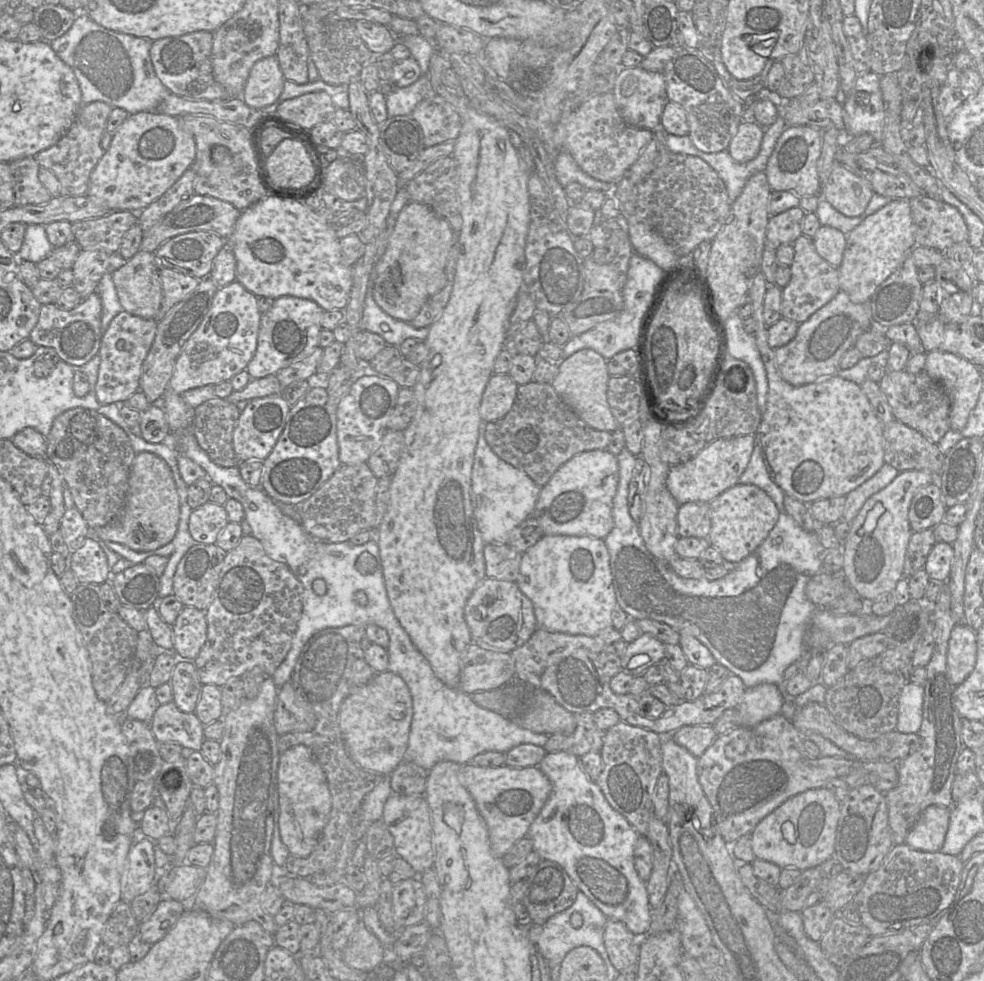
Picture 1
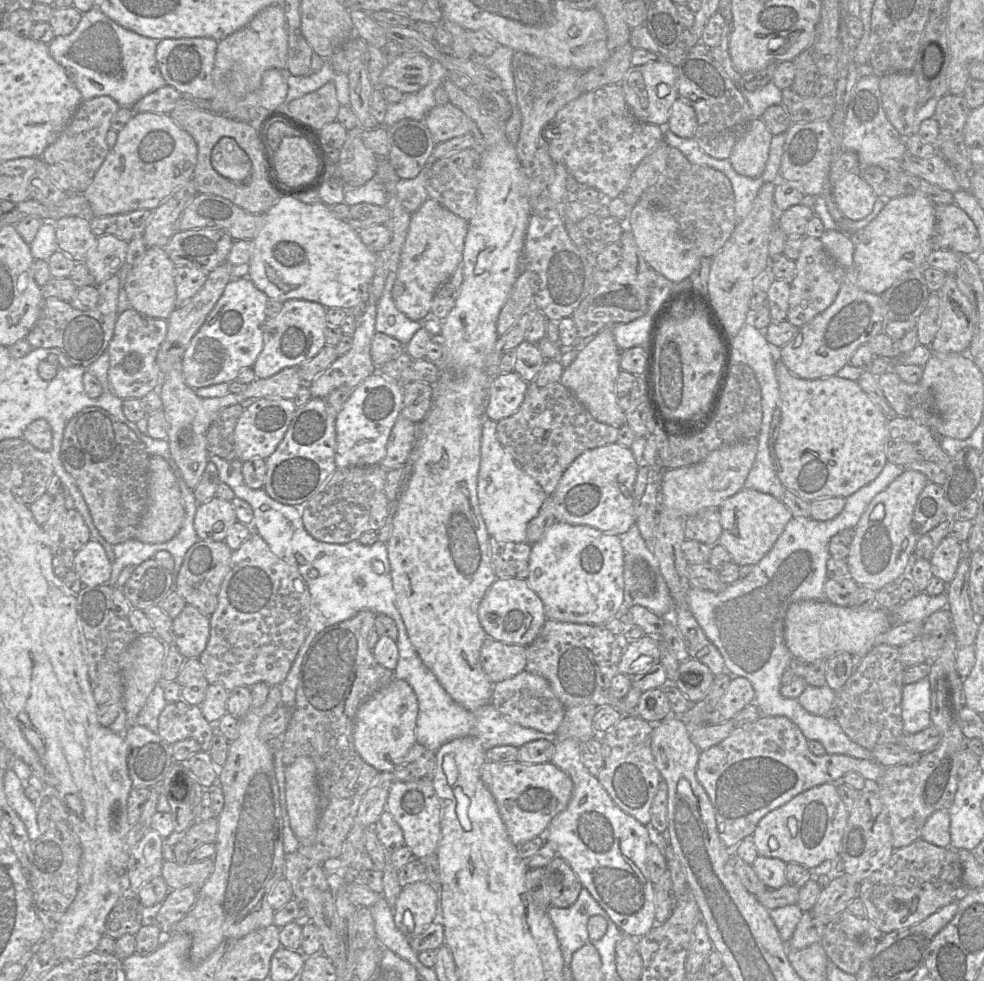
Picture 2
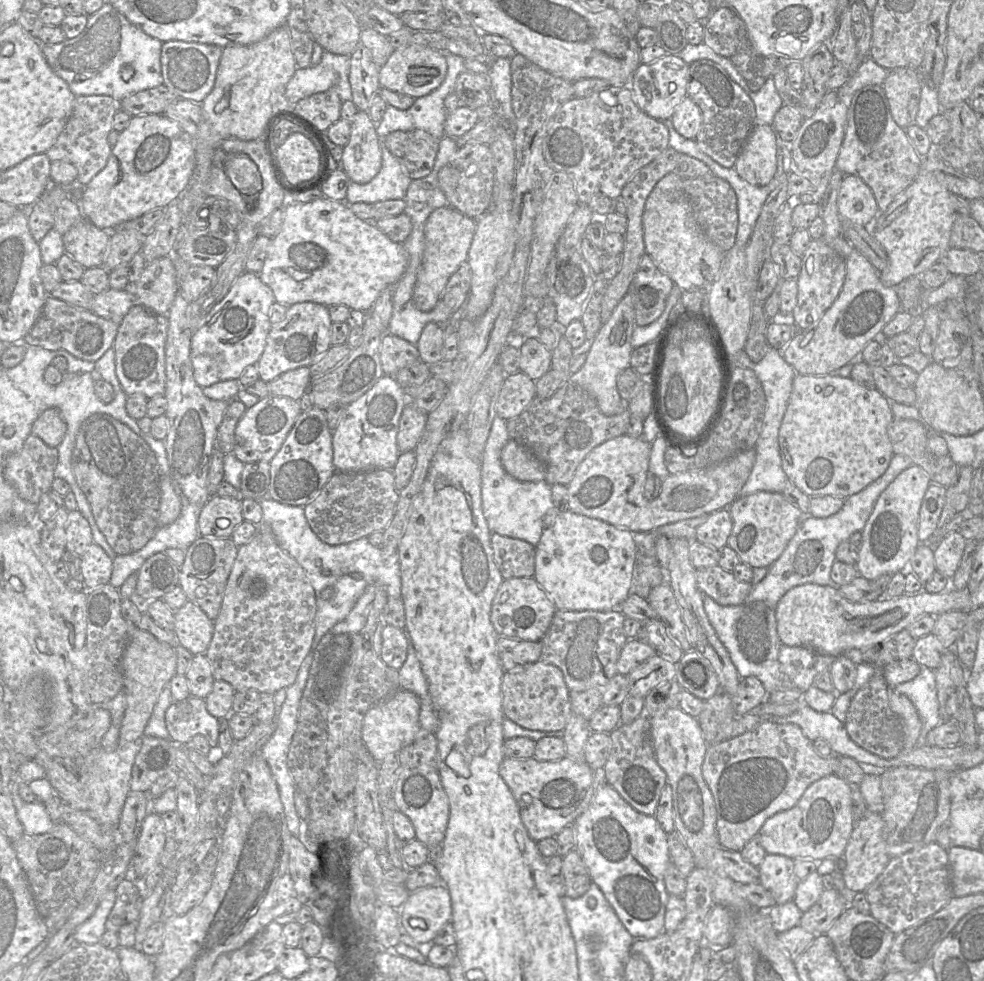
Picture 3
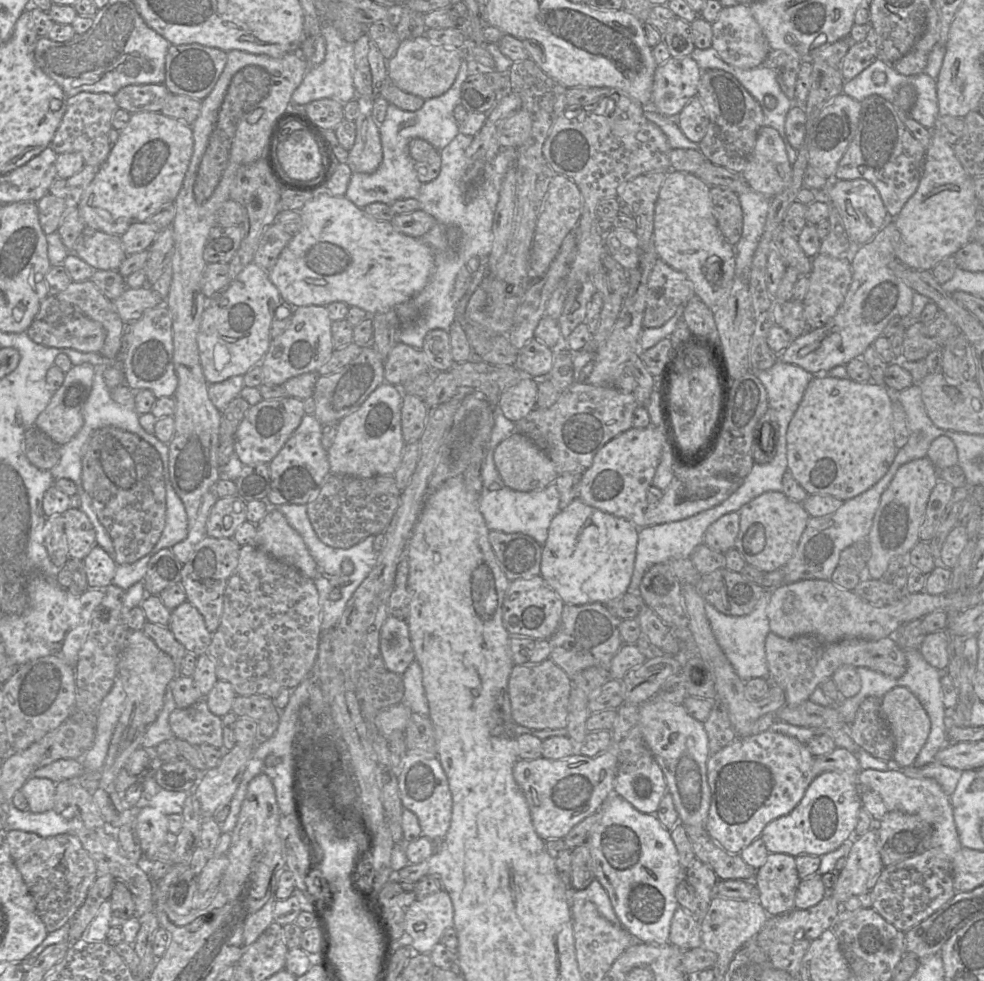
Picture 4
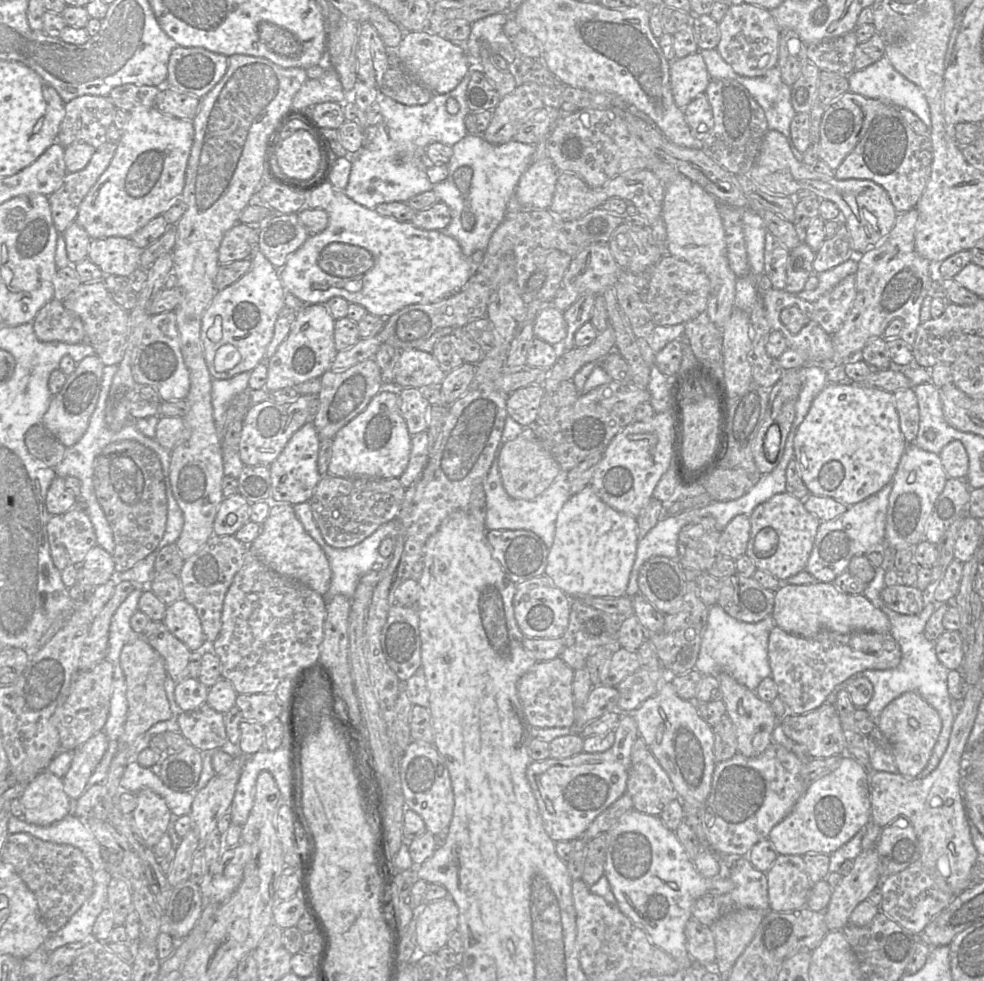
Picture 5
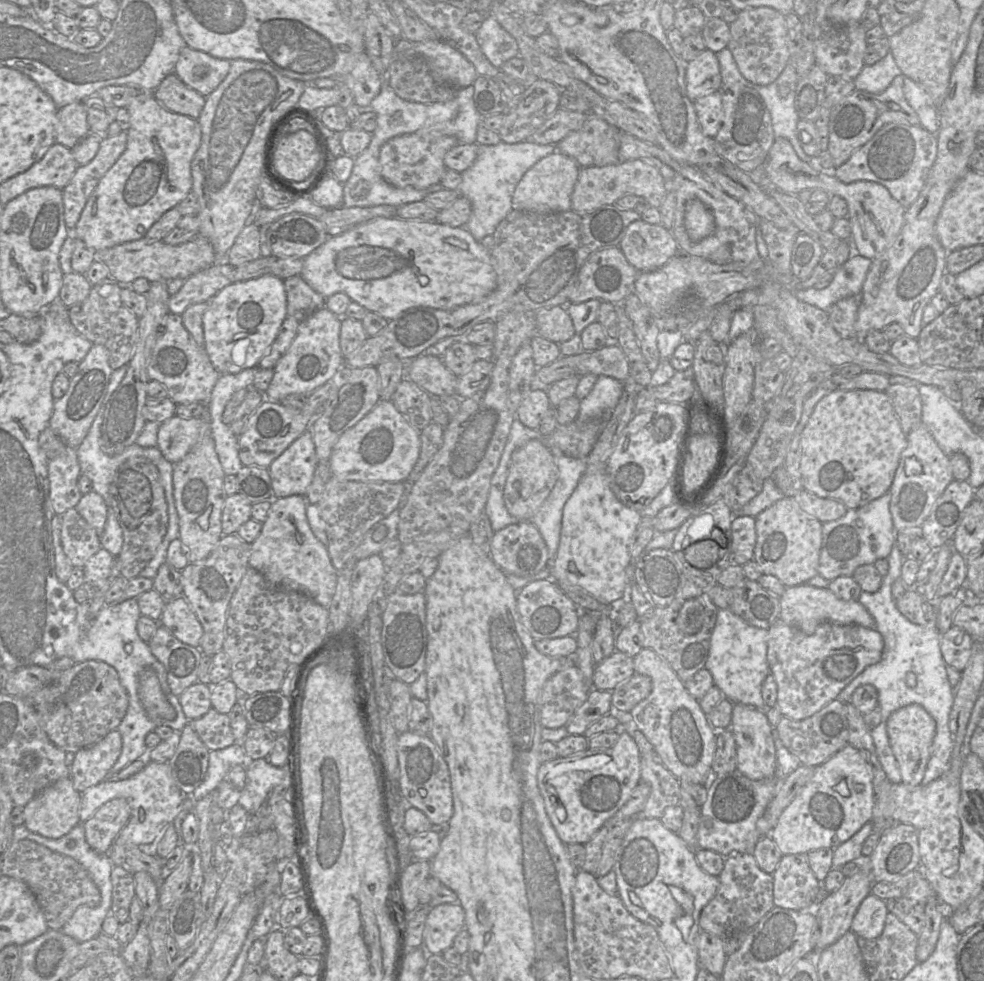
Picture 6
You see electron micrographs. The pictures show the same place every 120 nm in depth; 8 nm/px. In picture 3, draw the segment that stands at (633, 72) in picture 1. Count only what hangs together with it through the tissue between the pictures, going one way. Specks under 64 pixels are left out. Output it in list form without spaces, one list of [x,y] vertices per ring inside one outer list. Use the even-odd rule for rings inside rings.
[[[665,55],[652,63],[641,63],[633,73],[628,86],[639,109],[648,116],[662,121],[671,119],[675,108],[687,96],[688,81],[689,64],[678,55]]]

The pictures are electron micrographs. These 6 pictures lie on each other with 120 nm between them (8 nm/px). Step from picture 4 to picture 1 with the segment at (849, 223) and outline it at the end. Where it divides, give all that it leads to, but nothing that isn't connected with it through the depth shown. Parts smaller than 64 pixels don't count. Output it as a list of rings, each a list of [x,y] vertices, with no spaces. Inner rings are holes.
[[[835,163],[820,194],[843,215],[857,217],[867,208],[874,191],[867,180]]]

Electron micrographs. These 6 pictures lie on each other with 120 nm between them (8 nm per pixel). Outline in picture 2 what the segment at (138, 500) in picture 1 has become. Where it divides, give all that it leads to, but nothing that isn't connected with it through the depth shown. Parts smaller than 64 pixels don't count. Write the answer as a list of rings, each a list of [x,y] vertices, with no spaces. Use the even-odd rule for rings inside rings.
[[[151,455],[150,470],[150,494],[145,498],[145,513],[136,531],[135,539],[155,544],[167,542],[178,533],[185,518],[185,508],[177,479],[166,460],[161,456]]]

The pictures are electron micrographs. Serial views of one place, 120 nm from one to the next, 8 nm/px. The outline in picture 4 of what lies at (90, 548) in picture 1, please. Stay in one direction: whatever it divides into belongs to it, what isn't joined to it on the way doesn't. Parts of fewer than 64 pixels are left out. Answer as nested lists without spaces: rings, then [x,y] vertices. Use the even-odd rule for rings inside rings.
[[[95,545],[84,564],[89,588],[106,588],[113,583],[117,564],[102,547]]]

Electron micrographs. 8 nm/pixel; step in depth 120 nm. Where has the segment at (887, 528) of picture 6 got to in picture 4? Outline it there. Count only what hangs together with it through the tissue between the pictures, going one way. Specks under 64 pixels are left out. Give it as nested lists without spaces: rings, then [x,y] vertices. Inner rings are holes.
[[[911,432],[908,442],[898,450],[887,473],[875,485],[858,496],[844,501],[843,505],[834,513],[820,517],[810,516],[796,551],[782,568],[785,574],[784,583],[793,583],[803,579],[831,579],[833,572],[839,565],[841,552],[846,547],[855,545],[862,539],[867,539],[881,496],[898,469],[907,462],[927,457],[924,453],[918,453],[916,449],[917,434]]]

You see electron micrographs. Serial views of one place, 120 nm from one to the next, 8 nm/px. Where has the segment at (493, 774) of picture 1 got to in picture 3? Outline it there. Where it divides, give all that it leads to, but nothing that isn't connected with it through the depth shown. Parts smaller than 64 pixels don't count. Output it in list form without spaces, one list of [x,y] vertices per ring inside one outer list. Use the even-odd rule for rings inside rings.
[[[534,757],[528,759],[505,758],[500,765],[499,773],[517,801],[521,820],[529,837],[535,842],[556,837],[563,828],[572,825],[590,805],[596,788],[606,783],[603,770],[595,771],[585,760],[575,761],[569,757],[557,761],[540,761]]]

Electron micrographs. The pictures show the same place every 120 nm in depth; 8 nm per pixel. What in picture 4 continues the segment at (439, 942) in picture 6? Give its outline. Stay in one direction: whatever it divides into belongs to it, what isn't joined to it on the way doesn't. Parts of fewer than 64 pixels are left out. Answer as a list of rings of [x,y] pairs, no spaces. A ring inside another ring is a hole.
[[[442,889],[423,899],[416,899],[405,912],[405,943],[410,944],[414,952],[429,954],[441,941],[444,931],[454,926],[454,907],[446,890]]]

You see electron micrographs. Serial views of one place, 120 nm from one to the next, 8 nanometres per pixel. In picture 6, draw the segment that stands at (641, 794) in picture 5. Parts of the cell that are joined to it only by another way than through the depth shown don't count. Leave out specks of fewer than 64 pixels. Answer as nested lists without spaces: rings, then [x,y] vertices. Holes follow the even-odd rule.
[[[641,756],[640,773],[641,781],[650,786],[641,816],[661,819],[667,807],[680,803],[680,780],[653,756]]]

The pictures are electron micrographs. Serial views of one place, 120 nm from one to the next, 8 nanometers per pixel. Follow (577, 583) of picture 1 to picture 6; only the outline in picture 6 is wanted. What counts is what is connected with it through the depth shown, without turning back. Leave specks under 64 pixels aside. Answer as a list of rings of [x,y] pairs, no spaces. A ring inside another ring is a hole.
[[[606,466],[599,471],[585,471],[564,505],[557,555],[549,563],[550,578],[580,586],[601,603],[621,599],[631,540],[641,518],[641,512],[623,504],[612,491]]]

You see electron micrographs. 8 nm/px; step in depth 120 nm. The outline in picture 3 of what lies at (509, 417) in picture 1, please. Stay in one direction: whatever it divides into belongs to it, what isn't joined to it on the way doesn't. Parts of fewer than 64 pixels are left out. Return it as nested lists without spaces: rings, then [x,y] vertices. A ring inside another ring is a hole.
[[[567,380],[552,397],[541,399],[535,396],[521,414],[506,421],[506,427],[510,439],[529,449],[543,463],[545,467],[545,481],[548,484],[568,485],[573,479],[579,464],[593,448],[606,440],[626,434],[625,431],[630,415],[627,408],[613,416],[604,415],[599,410],[593,396],[578,385]]]

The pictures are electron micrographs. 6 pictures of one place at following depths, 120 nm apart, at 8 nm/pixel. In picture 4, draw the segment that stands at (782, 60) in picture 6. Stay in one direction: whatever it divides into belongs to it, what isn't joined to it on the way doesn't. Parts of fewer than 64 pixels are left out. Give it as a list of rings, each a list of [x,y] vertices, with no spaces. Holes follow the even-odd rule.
[[[741,3],[723,6],[720,10],[716,20],[712,23],[712,48],[717,51],[724,62],[742,69],[762,65],[772,51],[749,5]]]

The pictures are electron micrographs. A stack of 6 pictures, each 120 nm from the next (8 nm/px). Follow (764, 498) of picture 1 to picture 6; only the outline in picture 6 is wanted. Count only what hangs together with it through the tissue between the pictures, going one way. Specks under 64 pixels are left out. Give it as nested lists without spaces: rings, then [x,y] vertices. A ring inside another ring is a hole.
[[[785,495],[756,517],[754,560],[762,574],[777,577],[786,587],[806,583],[818,573],[823,523],[804,512],[792,496]]]

